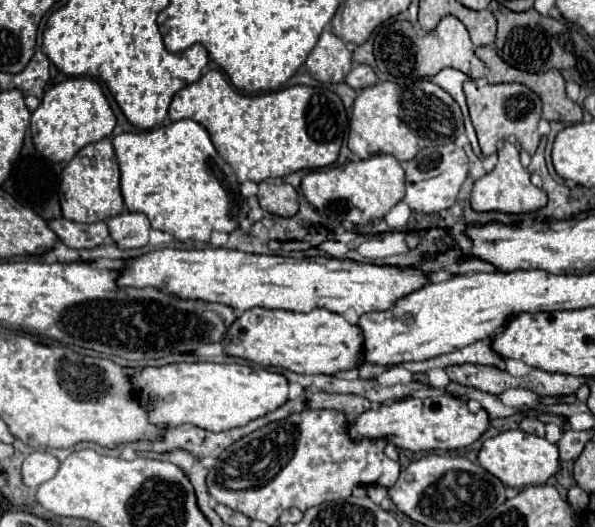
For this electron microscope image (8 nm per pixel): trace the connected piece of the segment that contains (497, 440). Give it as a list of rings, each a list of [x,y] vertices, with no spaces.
[[[517,429],[517,431],[503,431],[503,433],[483,441],[481,451],[477,455],[477,461],[479,461],[479,465],[483,469],[493,473],[497,479],[501,479],[509,487],[541,485],[541,483],[547,483],[547,479],[553,477],[559,471],[557,445],[549,443],[543,437],[525,433],[521,429]]]

